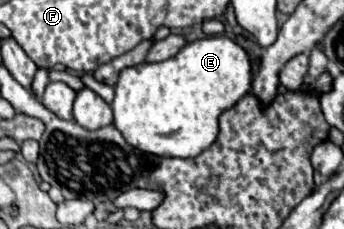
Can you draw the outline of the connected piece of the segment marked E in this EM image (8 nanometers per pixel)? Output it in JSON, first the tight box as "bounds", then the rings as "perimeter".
{"bounds":[112,35,250,157],"perimeter":[[[216,35],[186,43],[172,59],[162,63],[140,63],[120,73],[112,101],[114,127],[132,147],[138,147],[144,153],[160,157],[196,157],[216,141],[220,113],[238,103],[250,91],[250,81],[250,59],[246,51],[232,39]]]}

